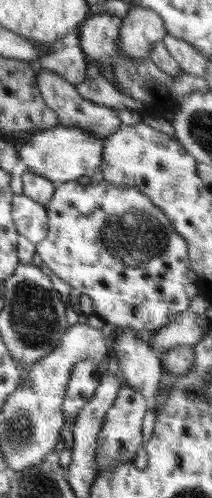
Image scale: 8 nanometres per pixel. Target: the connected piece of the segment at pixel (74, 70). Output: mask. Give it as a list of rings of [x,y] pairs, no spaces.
[[[77,30],[69,33],[54,51],[41,55],[38,60],[42,69],[51,70],[63,76],[75,87],[90,75],[88,59],[81,48]]]

